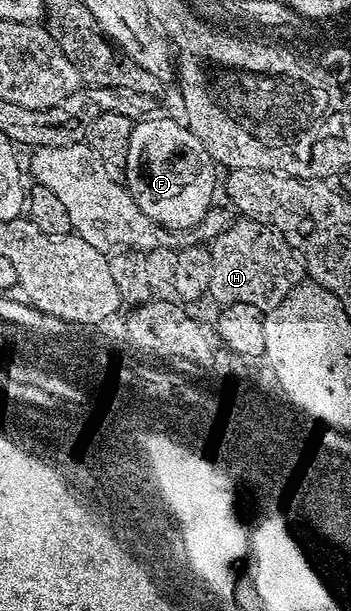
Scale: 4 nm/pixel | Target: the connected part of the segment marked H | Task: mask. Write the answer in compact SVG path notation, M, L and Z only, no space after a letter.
M233 221L210 243L214 272L210 276L208 294L220 302L221 307L252 304L261 312L278 308L278 304L282 304L282 300L301 285L306 271L276 231L261 222L239 221Z

